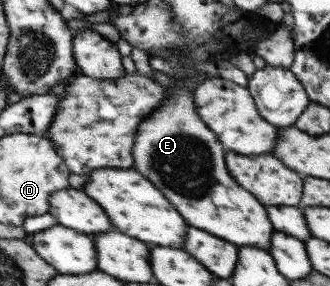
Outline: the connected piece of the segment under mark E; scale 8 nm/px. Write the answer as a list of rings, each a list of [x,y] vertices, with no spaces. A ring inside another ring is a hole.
[[[182,86],[170,88],[170,100],[141,124],[133,153],[136,169],[178,204],[178,212],[190,220],[190,225],[237,246],[267,251],[274,235],[269,214],[253,193],[243,189],[228,171],[222,142],[197,112],[194,96],[190,98],[194,92]]]

